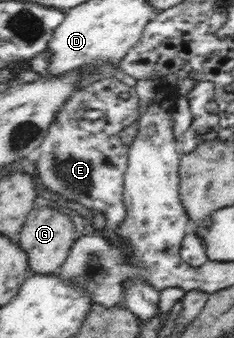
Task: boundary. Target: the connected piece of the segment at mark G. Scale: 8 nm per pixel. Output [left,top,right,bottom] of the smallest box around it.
[17,207,78,274]

